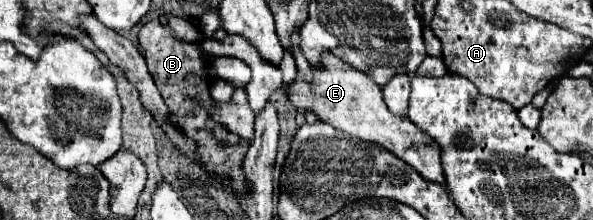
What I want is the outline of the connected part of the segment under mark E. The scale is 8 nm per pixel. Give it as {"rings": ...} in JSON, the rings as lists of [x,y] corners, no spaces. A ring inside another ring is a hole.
{"rings":[[[326,54],[324,68],[314,70],[314,78],[314,84],[306,84],[298,74],[296,82],[288,90],[288,98],[298,110],[310,110],[322,122],[332,124],[336,130],[386,148],[388,152],[410,164],[424,180],[446,186],[446,176],[440,164],[440,148],[436,146],[436,142],[428,134],[418,130],[406,116],[398,118],[390,114],[380,88],[370,80],[368,74],[354,70],[334,54]]]}

